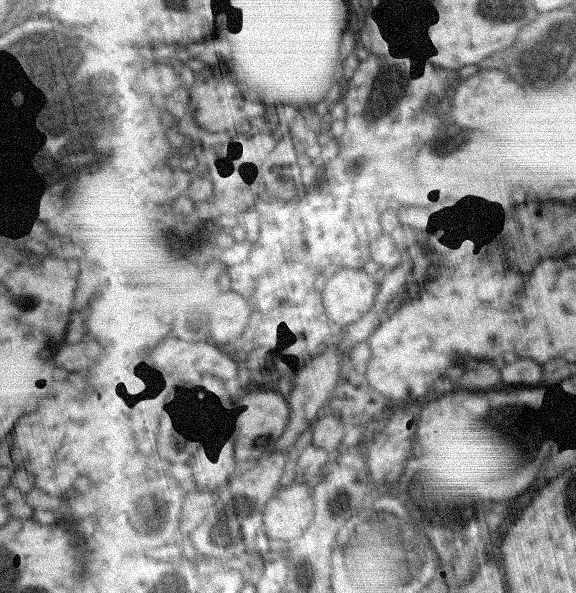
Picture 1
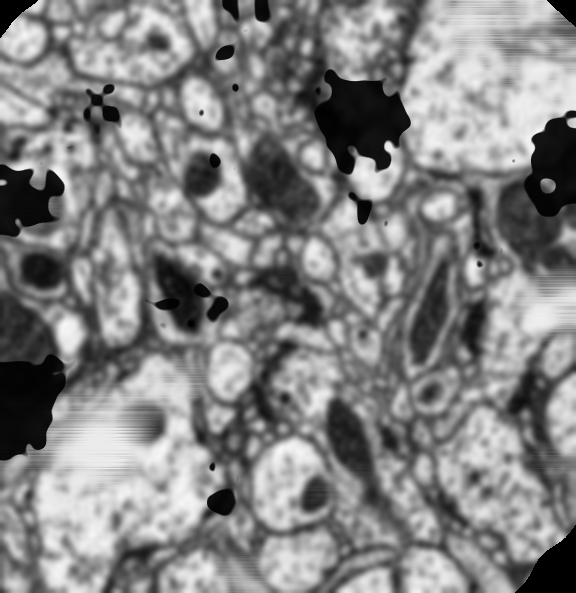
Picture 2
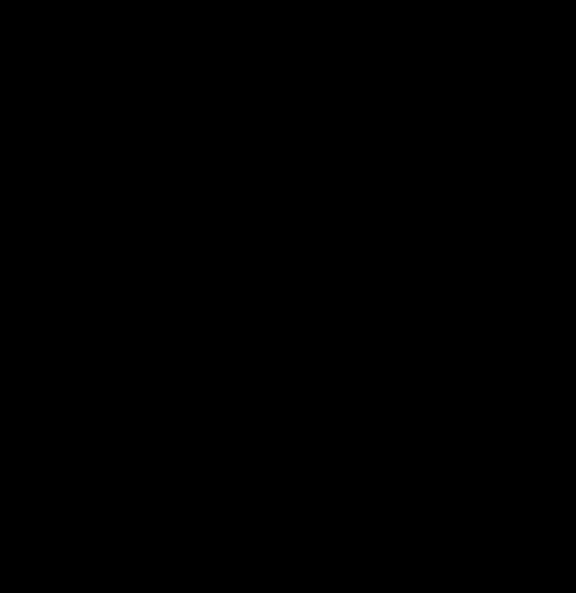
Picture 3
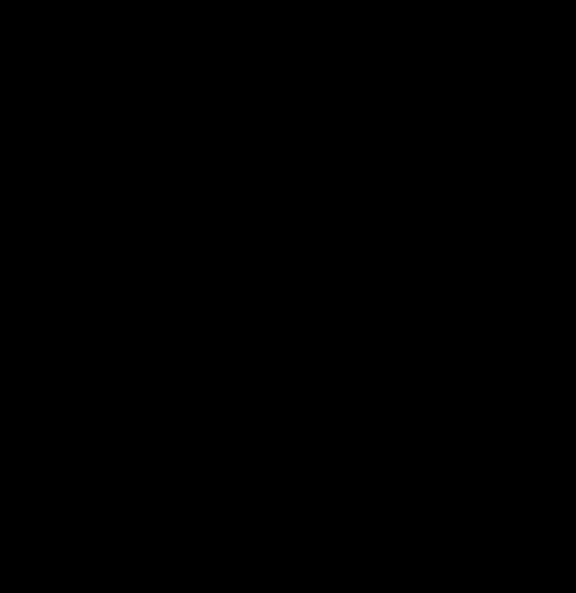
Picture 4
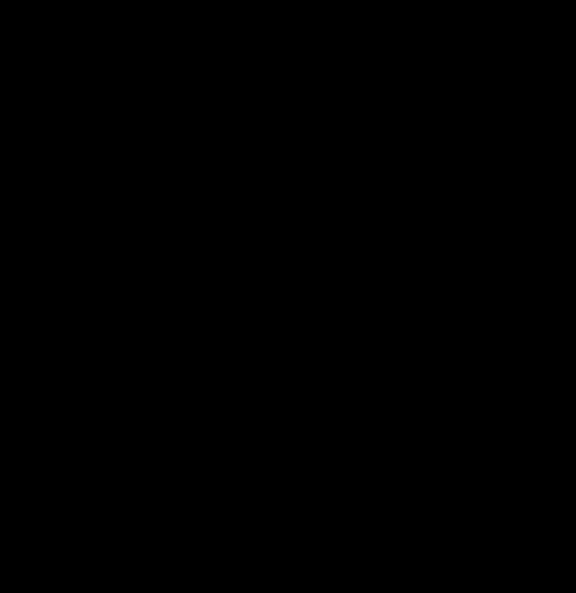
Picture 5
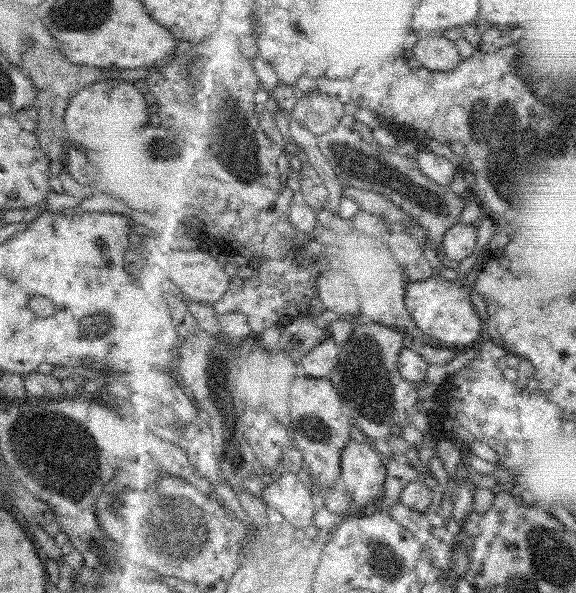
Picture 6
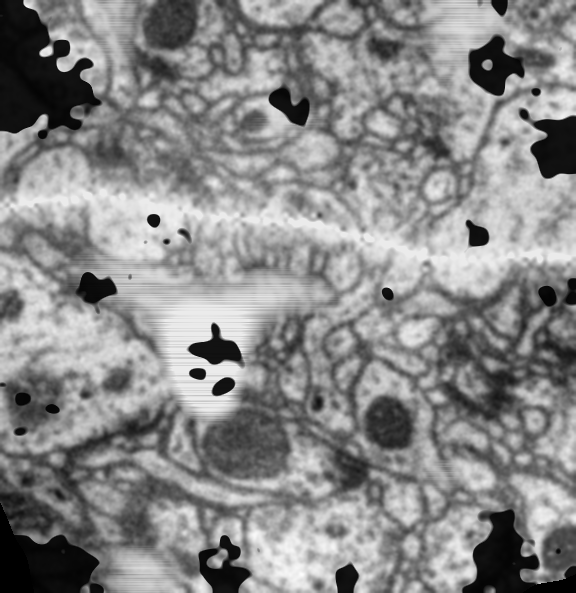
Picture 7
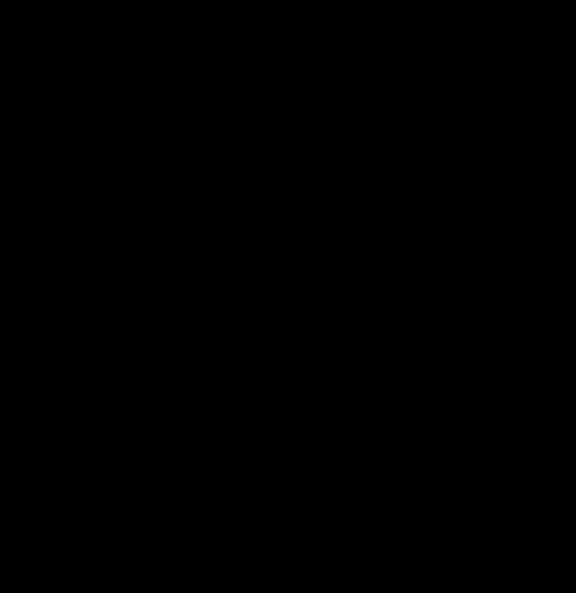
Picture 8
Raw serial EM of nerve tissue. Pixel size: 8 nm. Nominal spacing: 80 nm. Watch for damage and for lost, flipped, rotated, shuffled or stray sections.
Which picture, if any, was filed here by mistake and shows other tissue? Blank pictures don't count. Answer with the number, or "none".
none

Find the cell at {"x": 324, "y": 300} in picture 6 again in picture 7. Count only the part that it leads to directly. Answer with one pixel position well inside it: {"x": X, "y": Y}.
{"x": 343, "y": 271}

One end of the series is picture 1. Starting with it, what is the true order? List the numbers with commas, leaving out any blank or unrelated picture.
1, 6, 2, 7

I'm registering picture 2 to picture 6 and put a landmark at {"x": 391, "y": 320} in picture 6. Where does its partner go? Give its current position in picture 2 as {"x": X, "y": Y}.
{"x": 333, "y": 200}

